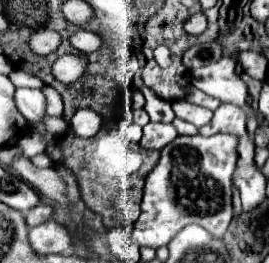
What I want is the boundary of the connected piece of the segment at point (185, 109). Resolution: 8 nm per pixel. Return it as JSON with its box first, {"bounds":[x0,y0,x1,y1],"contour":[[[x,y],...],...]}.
{"bounds":[174,106,210,126],"contour":[[[174,106],[174,112],[178,118],[194,124],[194,126],[204,126],[210,122],[210,110],[200,108],[200,106]]]}

